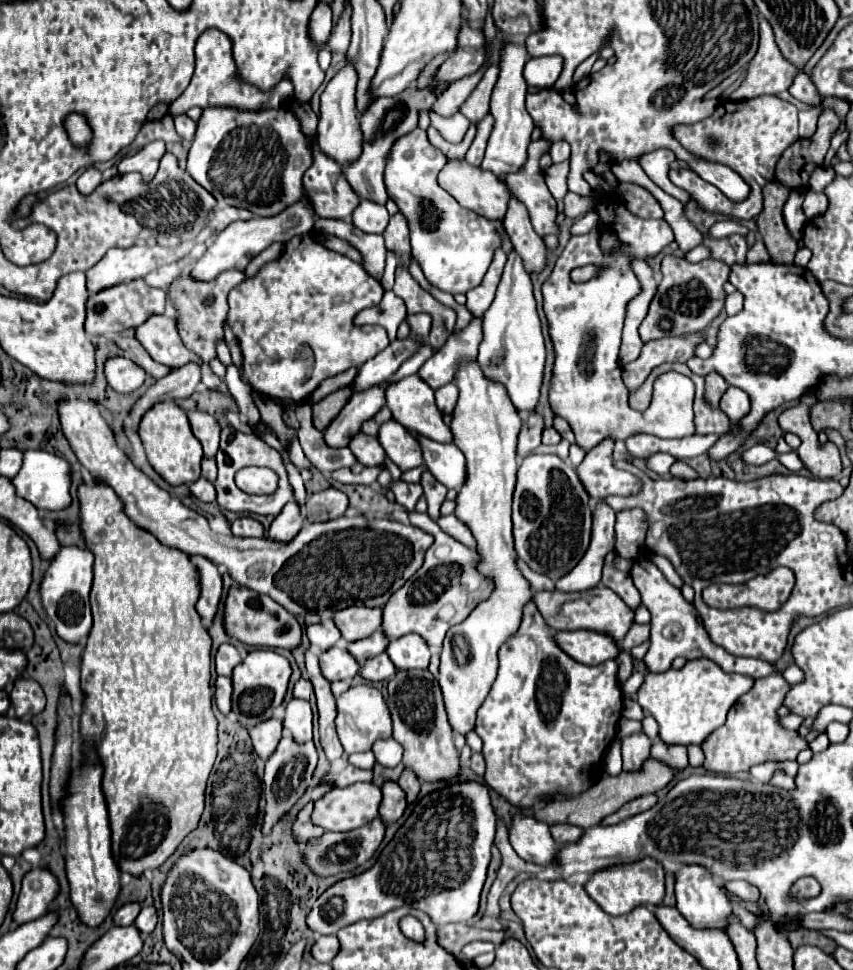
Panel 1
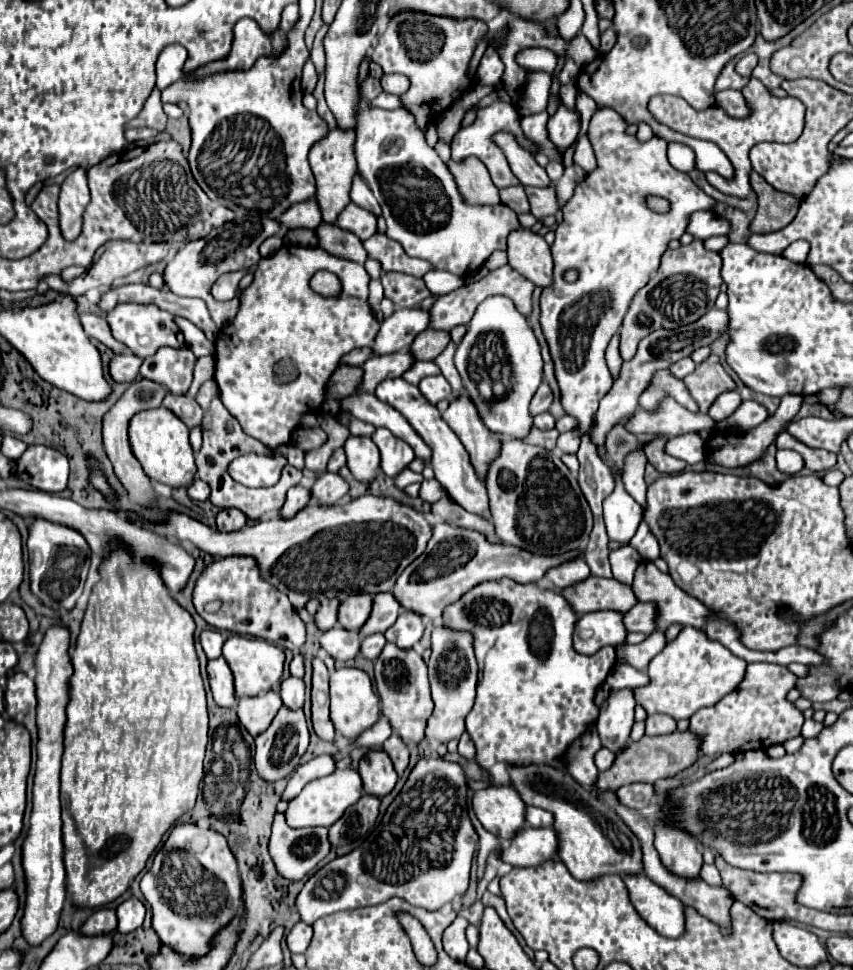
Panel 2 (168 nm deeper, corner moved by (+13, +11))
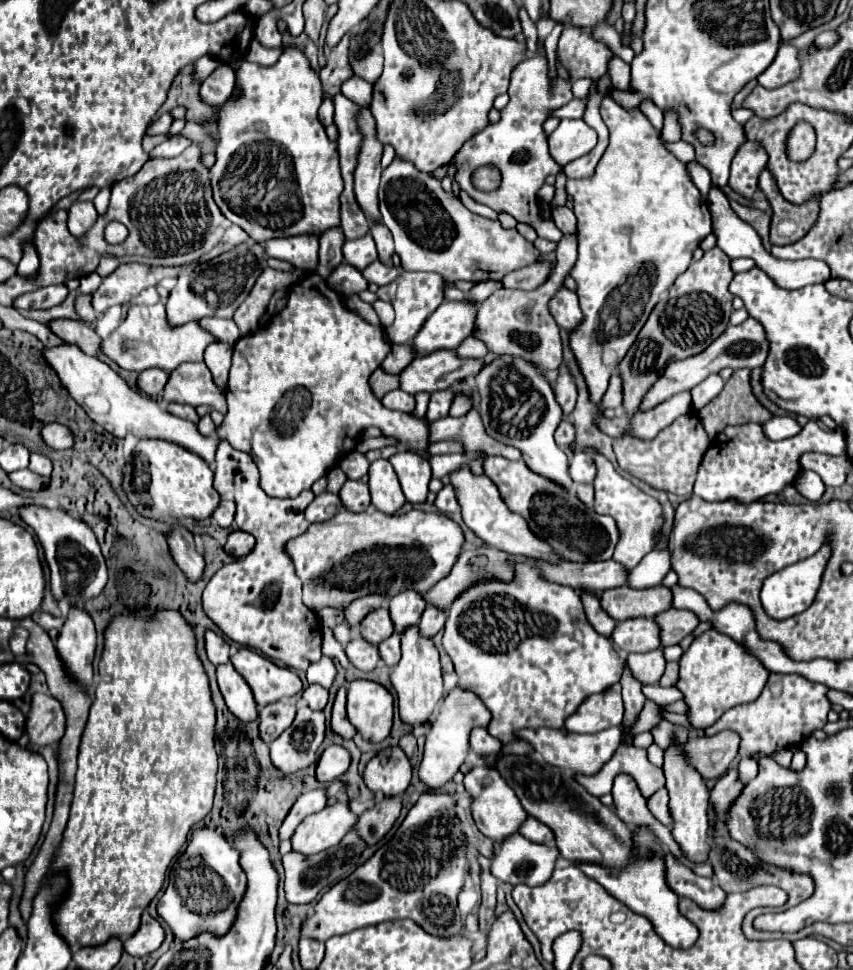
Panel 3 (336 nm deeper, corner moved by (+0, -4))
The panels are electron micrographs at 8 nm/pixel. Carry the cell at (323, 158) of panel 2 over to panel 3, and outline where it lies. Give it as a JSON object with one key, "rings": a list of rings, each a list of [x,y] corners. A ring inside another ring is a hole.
{"rings":[[[333,226],[329,230],[325,230],[319,238],[321,242],[321,248],[319,248],[319,268],[317,272],[321,276],[329,276],[331,268],[337,266],[339,262],[343,262],[343,242],[345,242],[345,234],[343,234],[343,228],[341,226]]]}

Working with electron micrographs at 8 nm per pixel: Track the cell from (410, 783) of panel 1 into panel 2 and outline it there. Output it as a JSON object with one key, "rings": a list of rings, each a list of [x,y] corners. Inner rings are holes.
{"rings":[[[392,733],[392,735],[384,741],[384,751],[390,755],[396,773],[402,775],[404,769],[408,767],[408,745],[406,745],[396,733]]]}

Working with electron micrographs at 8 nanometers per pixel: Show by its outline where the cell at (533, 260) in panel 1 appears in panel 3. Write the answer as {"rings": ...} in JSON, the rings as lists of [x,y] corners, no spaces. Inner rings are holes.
{"rings":[[[565,284],[559,286],[555,296],[551,298],[549,312],[555,318],[555,322],[565,330],[575,328],[581,322],[581,316],[583,316],[581,310],[579,310],[577,294],[573,290],[569,290]]]}

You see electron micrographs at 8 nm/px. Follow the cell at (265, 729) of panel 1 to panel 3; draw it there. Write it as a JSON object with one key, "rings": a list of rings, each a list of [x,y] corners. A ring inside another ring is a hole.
{"rings":[[[267,704],[259,708],[259,736],[263,742],[273,742],[295,718],[295,704]]]}

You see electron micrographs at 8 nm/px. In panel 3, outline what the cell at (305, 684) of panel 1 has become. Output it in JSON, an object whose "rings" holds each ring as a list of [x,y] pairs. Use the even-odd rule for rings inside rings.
{"rings":[[[323,656],[319,662],[315,662],[307,668],[309,684],[319,684],[323,688],[329,688],[333,684],[335,674],[337,674],[337,670],[335,670],[331,658],[327,658],[327,656]]]}

